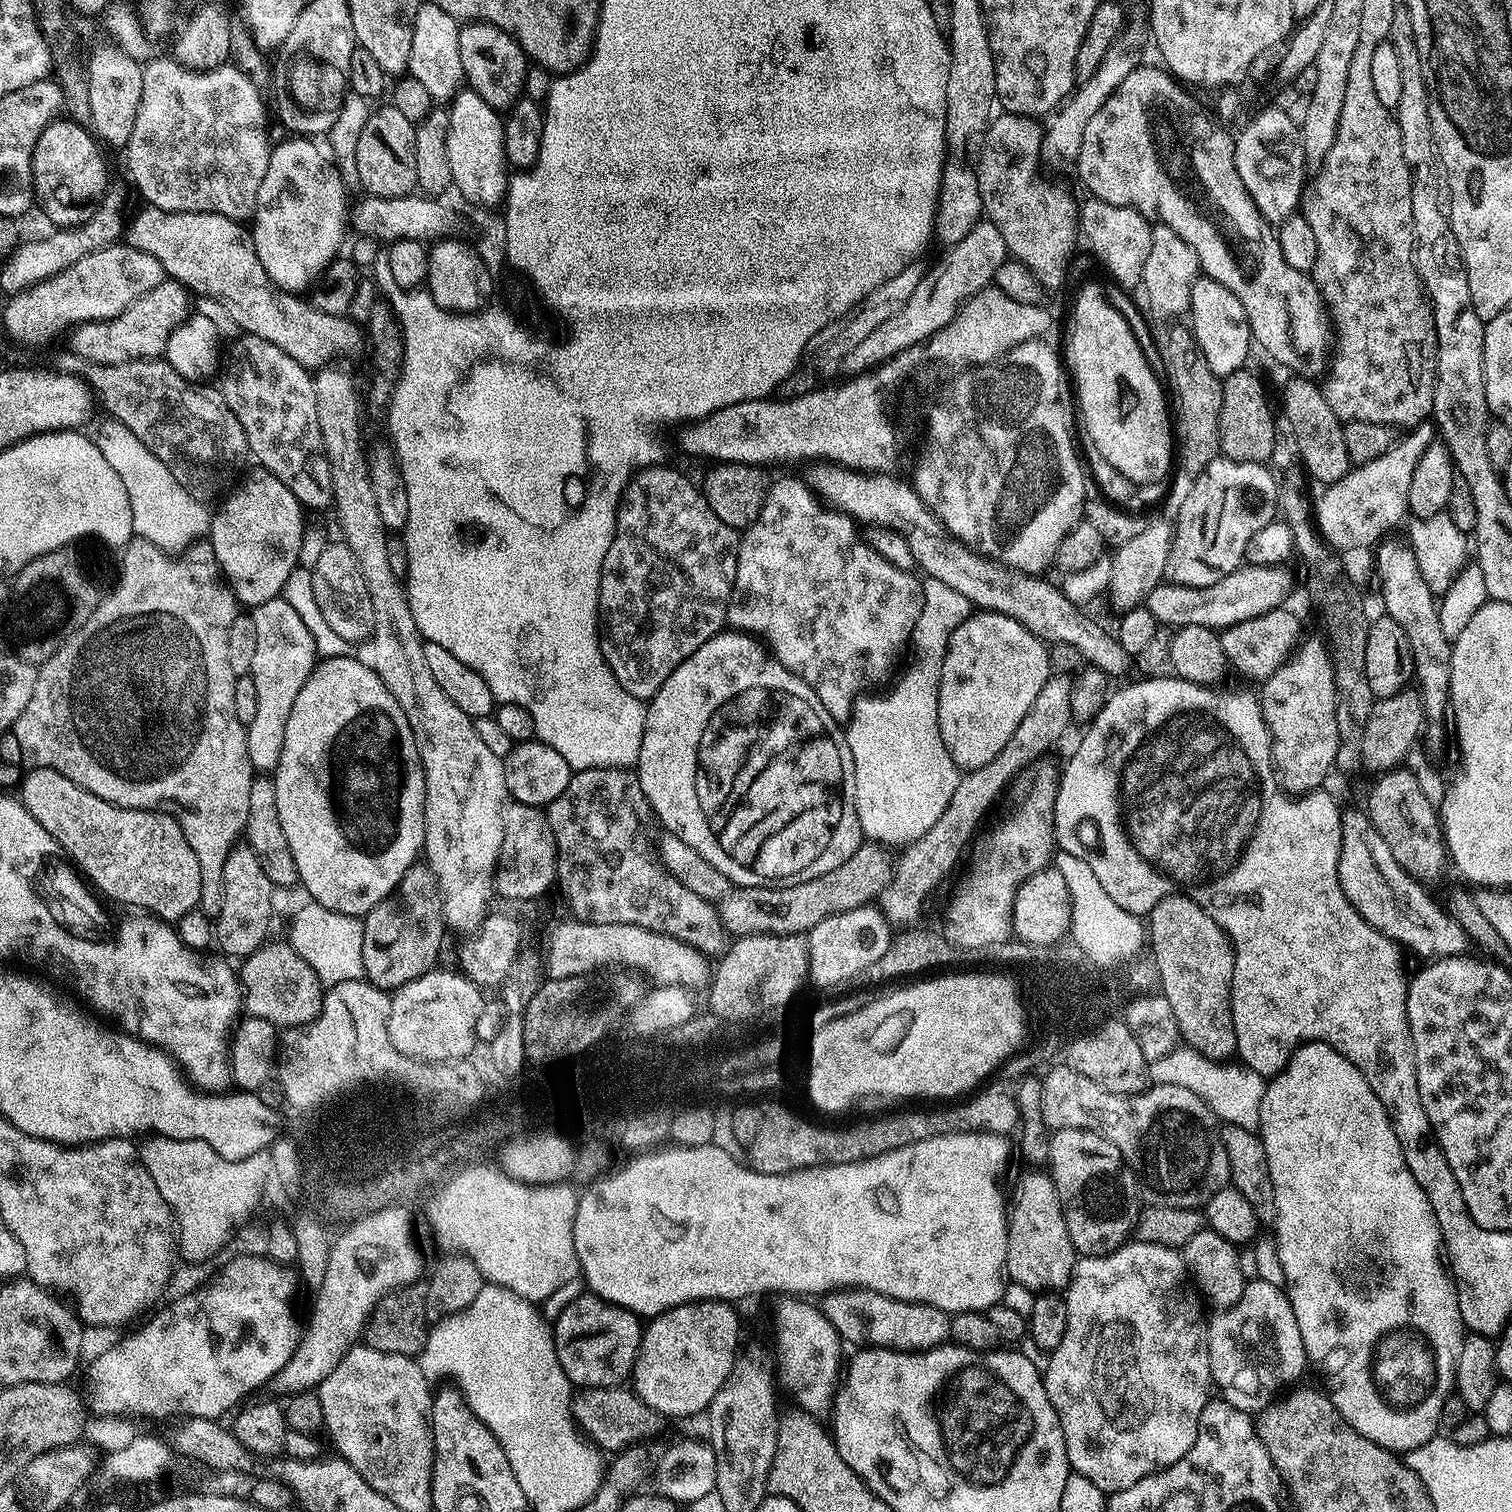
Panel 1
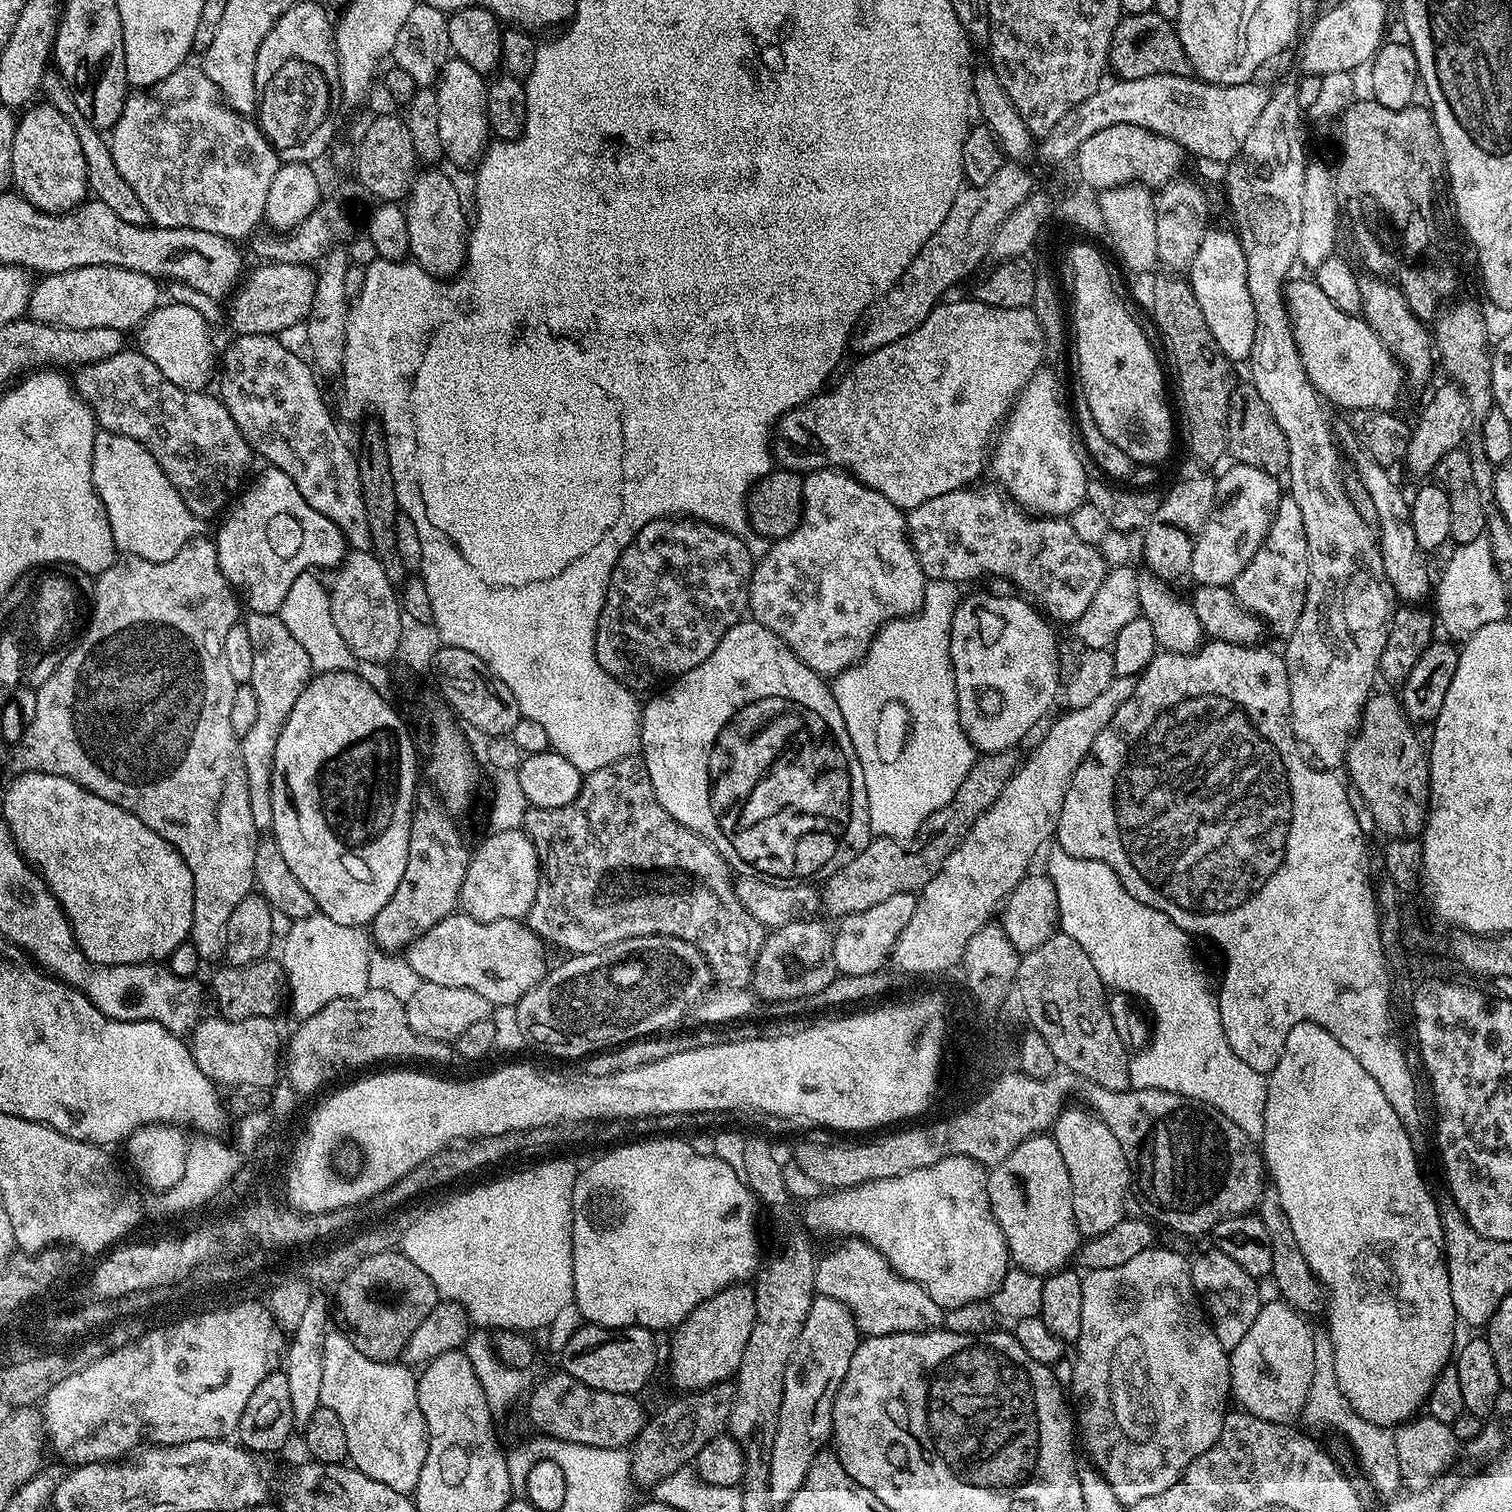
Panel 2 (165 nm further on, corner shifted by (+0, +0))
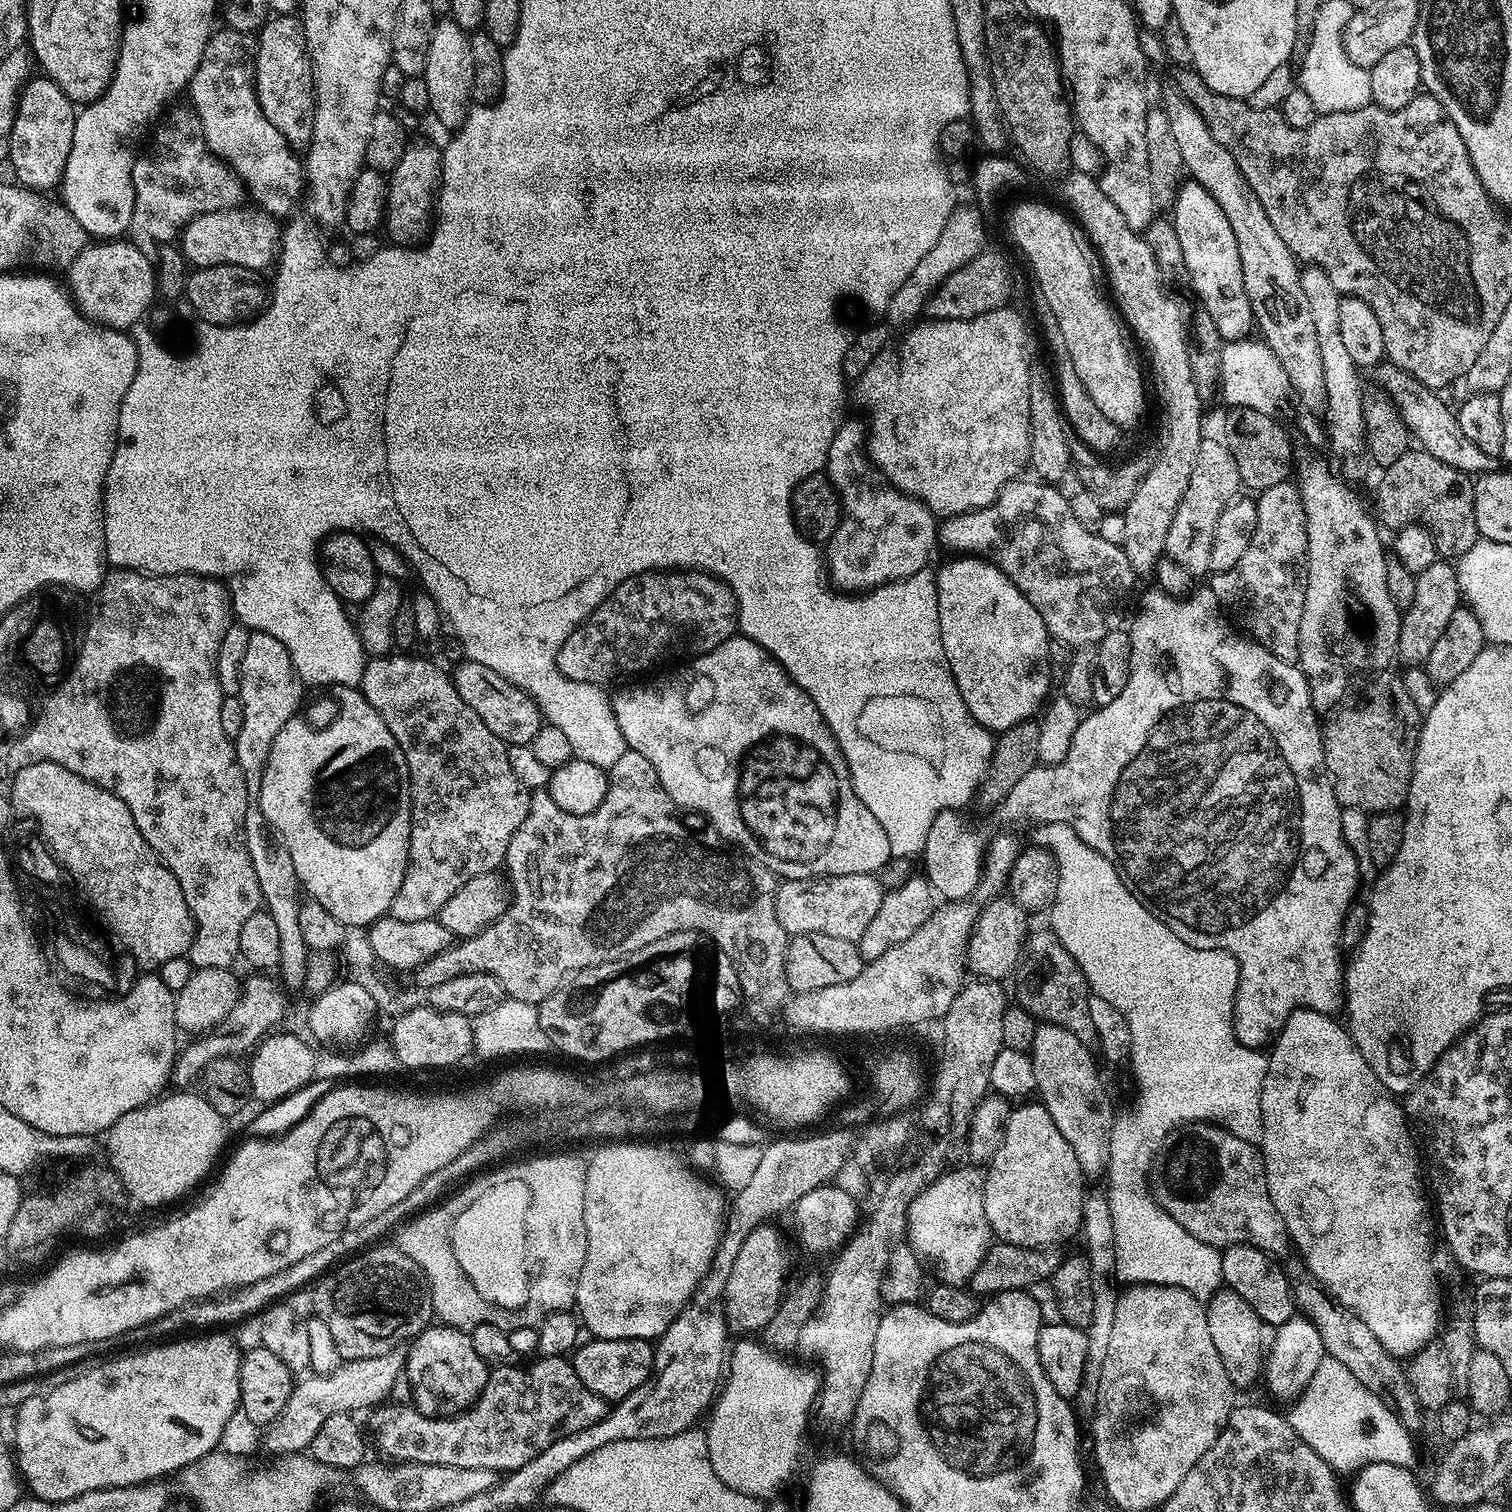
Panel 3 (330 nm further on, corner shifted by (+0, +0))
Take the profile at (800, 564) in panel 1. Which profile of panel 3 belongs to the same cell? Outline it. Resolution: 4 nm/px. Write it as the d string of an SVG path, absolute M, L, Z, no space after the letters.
M846 420L837 427L834 438L828 441L830 450L826 475L840 495L842 515L840 525L826 540L826 571L837 589L848 594L859 594L905 576L923 573L929 567L927 564L932 556L932 547L938 544L938 520L921 500L899 492L894 485L882 479L879 470L868 459L865 425L860 425L856 420Z

